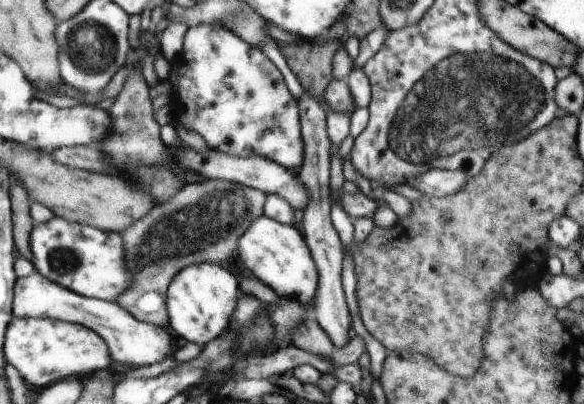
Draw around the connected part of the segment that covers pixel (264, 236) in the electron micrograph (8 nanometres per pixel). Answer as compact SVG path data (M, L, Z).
M258 216L238 238L234 259L258 281L268 285L278 297L297 301L311 315L315 292L318 291L318 271L304 240L294 225Z

